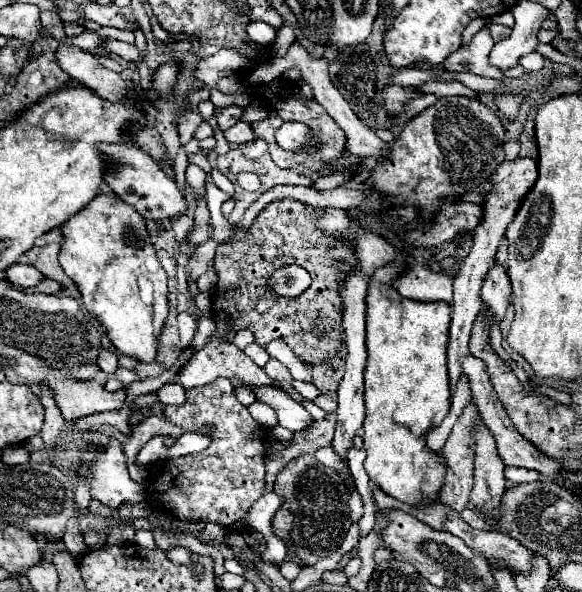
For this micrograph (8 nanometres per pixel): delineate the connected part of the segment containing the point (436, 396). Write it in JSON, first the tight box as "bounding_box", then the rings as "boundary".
{"bounding_box":[364,266,450,506],"boundary":[[[384,266],[382,270],[376,270],[374,278],[368,282],[368,296],[366,296],[366,348],[368,348],[368,364],[366,364],[366,372],[364,372],[364,398],[366,398],[366,420],[364,420],[364,450],[368,452],[366,460],[364,460],[364,468],[370,476],[370,480],[386,494],[390,494],[392,498],[410,504],[410,506],[424,506],[430,502],[438,500],[438,492],[442,490],[442,478],[446,474],[446,462],[444,456],[440,452],[432,452],[426,446],[426,434],[430,428],[440,426],[440,422],[448,416],[450,412],[450,380],[448,380],[448,370],[446,370],[446,346],[448,346],[448,328],[450,328],[450,306],[446,306],[446,302],[414,302],[408,298],[402,298],[392,286],[392,278],[394,274],[400,272],[400,266]]]}

